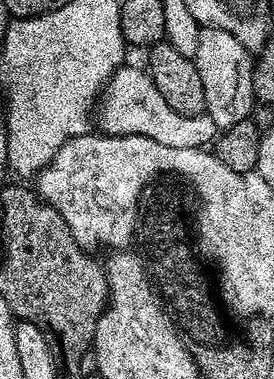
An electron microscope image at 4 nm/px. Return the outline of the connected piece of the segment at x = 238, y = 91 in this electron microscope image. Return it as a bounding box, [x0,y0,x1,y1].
[194,27,254,131]

